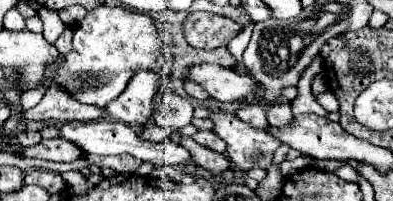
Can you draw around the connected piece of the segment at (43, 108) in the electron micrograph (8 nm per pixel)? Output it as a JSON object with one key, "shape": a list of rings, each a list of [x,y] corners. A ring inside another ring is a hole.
{"shape":[[[51,89],[43,99],[39,101],[37,107],[29,109],[23,113],[23,121],[95,121],[101,119],[101,107],[95,105],[77,105],[73,97],[65,97],[61,89]]]}

